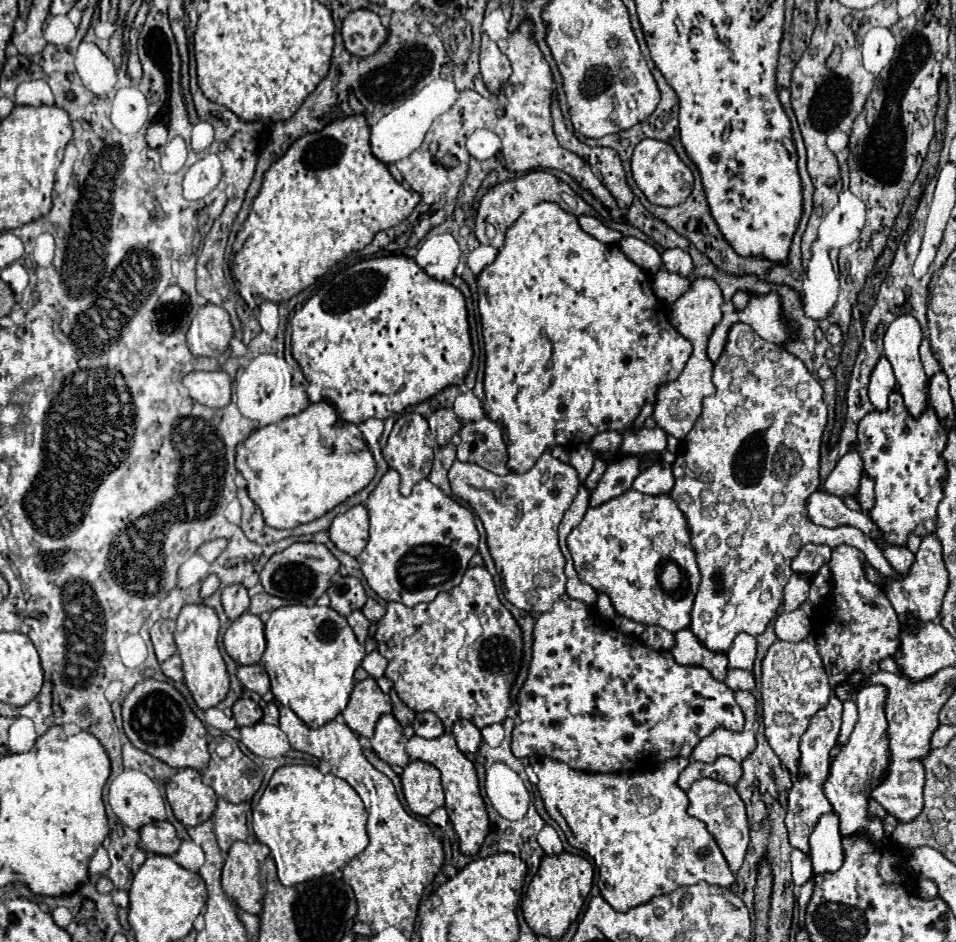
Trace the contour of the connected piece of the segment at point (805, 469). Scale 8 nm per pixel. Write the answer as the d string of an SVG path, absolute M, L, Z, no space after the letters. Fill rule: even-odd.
M736 322L728 332L722 356L714 364L712 382L716 386L716 394L704 398L702 414L696 426L680 442L672 465L676 482L670 496L688 518L692 548L696 550L698 568L702 574L702 582L692 606L690 630L706 648L728 652L730 644L740 632L758 636L766 630L768 622L776 618L776 610L782 604L784 586L792 576L790 562L808 542L828 544L830 548L836 548L840 544L856 546L864 552L868 564L874 564L882 576L900 574L890 568L890 562L882 556L882 550L870 540L870 536L858 532L858 528L846 526L846 530L840 532L816 526L808 520L806 500L820 486L818 460L822 432L826 426L826 404L822 400L822 386L806 370L804 362L790 354L786 348L762 340L748 324ZM830 534L836 534L836 542L830 542ZM764 592L770 592L768 602L760 602L760 596ZM728 604L738 606L736 618L726 626L720 626L720 618Z

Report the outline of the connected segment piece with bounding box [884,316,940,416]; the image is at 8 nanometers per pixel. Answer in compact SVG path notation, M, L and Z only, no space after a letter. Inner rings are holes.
M898 316L886 330L884 336L884 356L890 360L894 374L896 374L896 382L898 382L898 390L904 396L904 404L910 410L912 416L920 416L922 410L926 408L928 402L928 378L932 378L940 368L938 368L938 360L934 356L934 352L930 352L930 342L924 338L922 340L922 328L918 324L918 320L914 320L914 316ZM918 346L920 346L920 356L918 356ZM924 364L924 368L922 368ZM926 370L926 374L924 374Z

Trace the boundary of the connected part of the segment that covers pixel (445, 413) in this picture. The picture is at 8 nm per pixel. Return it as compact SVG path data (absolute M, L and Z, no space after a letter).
M438 408L430 418L428 418L428 424L430 424L430 430L432 430L432 434L436 436L436 440L438 440L438 444L440 446L446 446L450 440L452 440L452 436L460 430L460 426L462 426L462 422L458 420L458 416L452 412L452 410L448 410L448 408Z

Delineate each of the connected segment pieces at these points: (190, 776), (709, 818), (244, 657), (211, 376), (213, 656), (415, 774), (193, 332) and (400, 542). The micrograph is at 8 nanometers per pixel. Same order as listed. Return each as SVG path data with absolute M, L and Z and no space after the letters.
M178 770L166 784L166 798L172 806L174 816L186 828L206 822L216 810L216 794L206 786L198 770Z
M700 778L696 780L690 790L686 792L688 796L688 814L702 820L710 834L714 836L718 848L722 850L730 870L736 874L744 862L746 848L748 848L748 822L746 822L746 808L744 802L740 800L738 792L734 786L728 786L724 782L716 782L710 778Z
M244 612L234 620L224 634L224 648L238 666L258 664L266 648L264 622L260 616Z
M222 370L220 372L190 372L184 376L184 388L188 390L192 400L210 408L224 408L230 402L232 380Z
M188 604L182 608L182 612L178 614L176 620L176 632L174 632L174 640L178 646L178 654L182 658L182 670L184 670L184 682L196 702L198 708L208 710L212 706L218 706L230 688L230 680L228 680L228 672L226 672L226 664L222 660L222 654L218 650L218 630L220 630L220 622L218 616L212 608L204 606L204 604Z
M420 760L408 762L400 778L406 804L414 814L428 816L432 810L444 806L440 772L432 764Z
M206 304L194 316L186 334L188 350L194 356L220 356L232 340L230 316L216 304Z
M388 470L376 490L368 496L366 504L370 514L370 540L364 552L358 556L358 564L366 576L370 588L386 602L400 602L406 606L416 606L420 602L430 602L440 592L450 592L458 586L470 558L478 552L478 530L474 528L474 516L468 508L446 496L440 488L430 484L430 480L420 480L408 498L398 492L398 472Z

